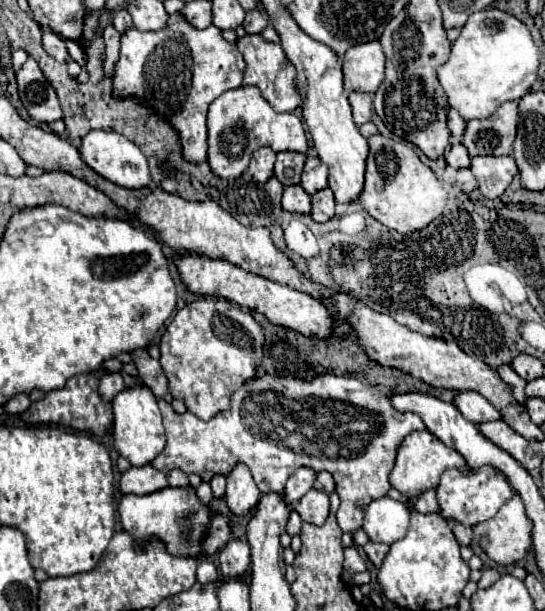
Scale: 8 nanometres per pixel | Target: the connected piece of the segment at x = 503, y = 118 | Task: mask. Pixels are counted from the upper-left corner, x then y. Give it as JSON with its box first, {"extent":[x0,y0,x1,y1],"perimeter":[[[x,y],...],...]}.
{"extent":[461,101,517,155],"perimeter":[[[507,101],[487,119],[471,119],[465,123],[461,143],[469,155],[511,155],[517,131],[517,101]]]}

